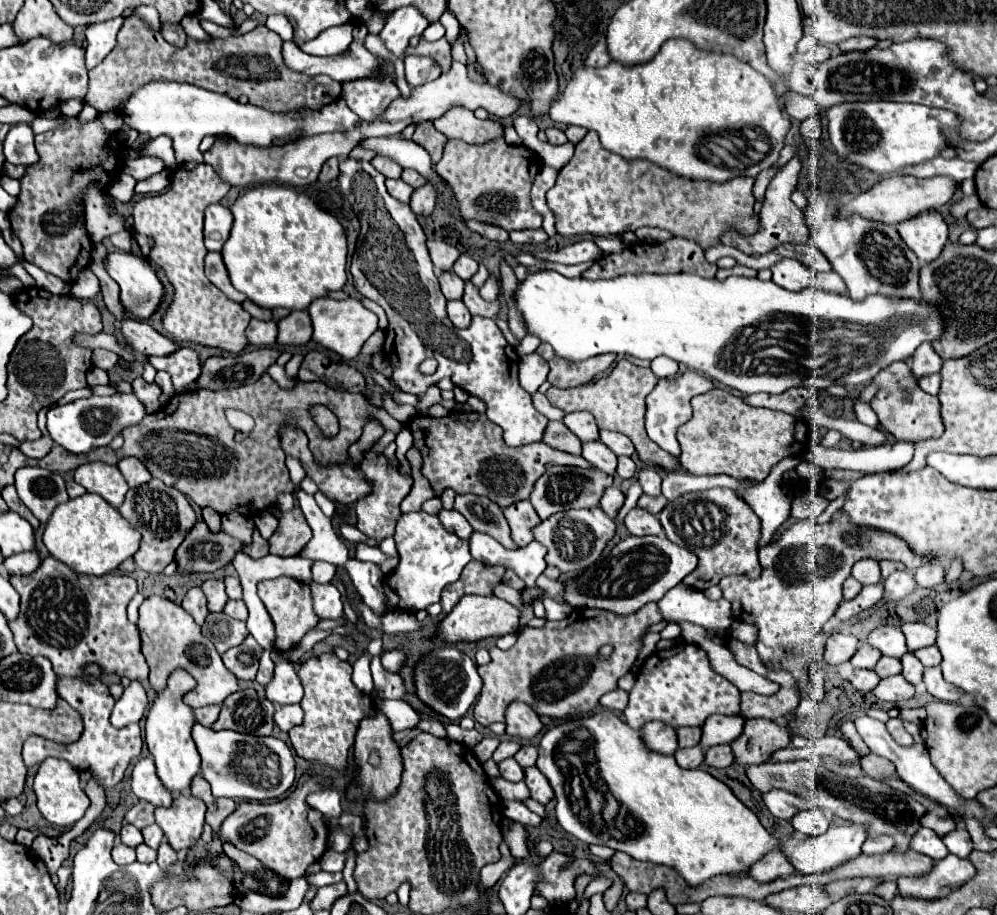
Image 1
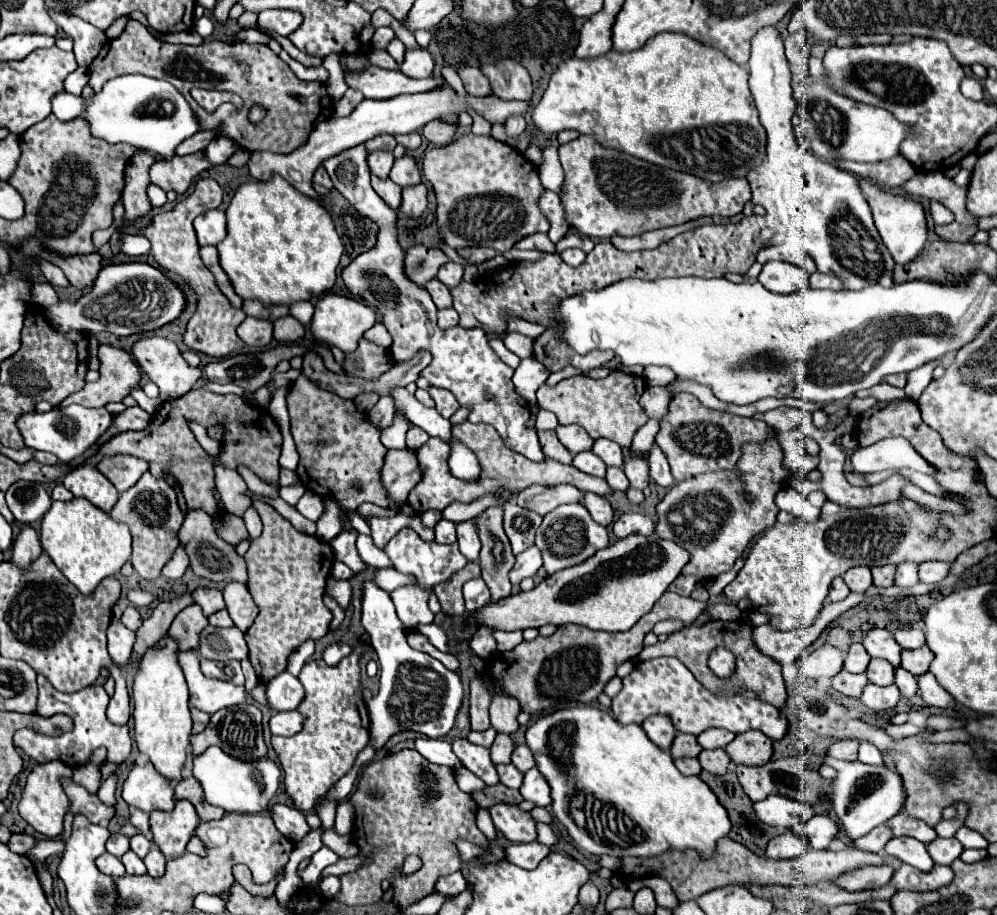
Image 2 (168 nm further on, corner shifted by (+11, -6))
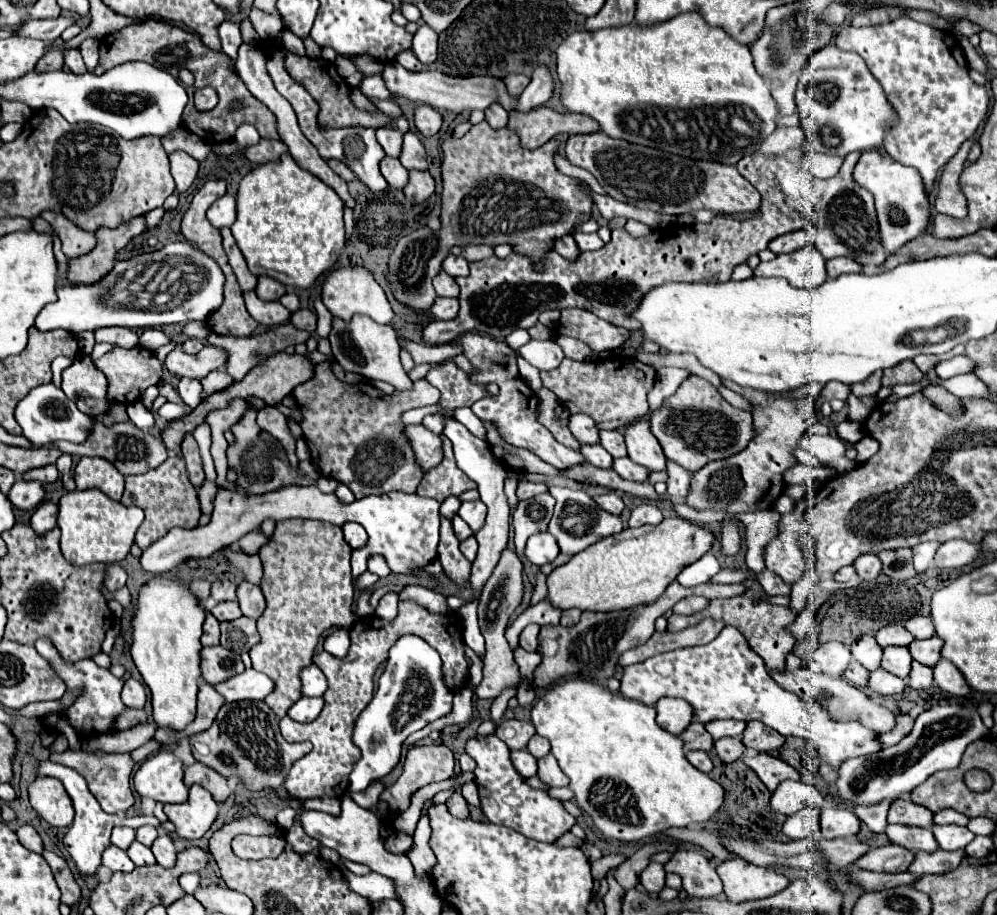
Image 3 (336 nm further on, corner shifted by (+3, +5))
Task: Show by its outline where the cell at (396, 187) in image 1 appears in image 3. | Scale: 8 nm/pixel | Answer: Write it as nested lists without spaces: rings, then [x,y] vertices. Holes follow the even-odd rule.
[[[383,157],[381,159],[381,173],[393,189],[403,189],[407,183],[407,169],[399,163],[399,159]]]

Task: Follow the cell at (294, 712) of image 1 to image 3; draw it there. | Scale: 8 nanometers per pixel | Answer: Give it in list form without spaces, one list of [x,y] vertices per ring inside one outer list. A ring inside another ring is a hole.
[[[301,697],[289,711],[287,715],[293,719],[293,721],[301,721],[301,723],[309,723],[309,721],[315,721],[319,717],[323,709],[323,699],[321,697]]]

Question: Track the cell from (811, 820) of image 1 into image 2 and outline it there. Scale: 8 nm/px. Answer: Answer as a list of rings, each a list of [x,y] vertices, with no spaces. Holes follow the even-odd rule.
[[[813,816],[809,822],[803,824],[801,832],[809,840],[811,848],[825,850],[835,840],[835,836],[839,832],[839,826],[829,816]]]

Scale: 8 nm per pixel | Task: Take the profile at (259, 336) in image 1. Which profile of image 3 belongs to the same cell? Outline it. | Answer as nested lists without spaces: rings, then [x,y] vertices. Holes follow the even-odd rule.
[[[255,291],[245,293],[245,305],[249,315],[261,323],[263,327],[275,327],[289,321],[289,309],[283,307],[279,301],[261,301]]]

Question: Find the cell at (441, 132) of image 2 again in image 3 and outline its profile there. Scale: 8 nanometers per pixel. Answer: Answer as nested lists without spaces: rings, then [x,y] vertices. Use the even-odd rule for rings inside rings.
[[[419,105],[415,109],[415,125],[417,129],[425,135],[425,137],[431,137],[439,131],[441,127],[441,113],[435,111],[433,107],[427,107],[427,105]]]

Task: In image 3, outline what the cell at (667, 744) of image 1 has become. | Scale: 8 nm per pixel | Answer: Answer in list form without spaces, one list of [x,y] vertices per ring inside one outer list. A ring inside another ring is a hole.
[[[663,697],[655,705],[657,709],[657,725],[673,735],[681,735],[693,719],[691,705],[677,697]]]

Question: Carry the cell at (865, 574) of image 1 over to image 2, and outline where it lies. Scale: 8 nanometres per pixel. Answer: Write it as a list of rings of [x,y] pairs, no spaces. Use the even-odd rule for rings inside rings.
[[[855,566],[853,570],[847,570],[843,580],[845,580],[845,584],[849,586],[851,592],[859,592],[859,594],[863,594],[873,584],[869,566]]]

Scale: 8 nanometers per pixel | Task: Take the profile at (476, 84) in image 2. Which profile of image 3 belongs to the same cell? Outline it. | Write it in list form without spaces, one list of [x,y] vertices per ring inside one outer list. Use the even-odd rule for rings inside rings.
[[[493,103],[493,107],[485,109],[485,119],[491,127],[505,127],[507,113],[505,113],[505,109],[499,107],[499,103]]]

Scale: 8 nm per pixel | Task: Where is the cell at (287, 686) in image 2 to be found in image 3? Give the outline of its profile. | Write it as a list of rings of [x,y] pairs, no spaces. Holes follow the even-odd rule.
[[[309,665],[301,669],[301,695],[303,697],[321,697],[327,689],[327,679],[319,667]]]

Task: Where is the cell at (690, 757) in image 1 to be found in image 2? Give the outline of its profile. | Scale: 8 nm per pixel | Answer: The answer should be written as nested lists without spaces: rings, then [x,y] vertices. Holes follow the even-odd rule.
[[[681,758],[681,760],[675,760],[675,766],[685,776],[699,776],[699,772],[701,772],[701,766],[699,766],[697,758]]]

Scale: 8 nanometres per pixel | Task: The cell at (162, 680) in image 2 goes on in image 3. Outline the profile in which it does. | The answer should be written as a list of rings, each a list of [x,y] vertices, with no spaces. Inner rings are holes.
[[[155,577],[139,591],[129,653],[151,691],[153,721],[157,727],[183,731],[195,719],[203,621],[205,607],[201,607],[193,593],[177,579]]]

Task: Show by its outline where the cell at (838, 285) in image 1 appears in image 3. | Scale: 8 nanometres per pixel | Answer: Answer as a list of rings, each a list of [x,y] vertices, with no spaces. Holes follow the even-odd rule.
[[[835,257],[827,261],[827,277],[839,277],[843,273],[859,273],[861,265],[849,257]]]

